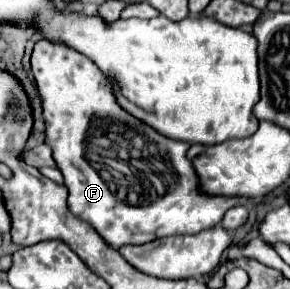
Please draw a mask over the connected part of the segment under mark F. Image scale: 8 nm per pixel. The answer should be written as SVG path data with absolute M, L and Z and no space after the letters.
M39 41L35 43L33 47L33 55L31 55L31 71L33 71L33 77L35 77L35 83L37 83L37 89L39 89L39 95L41 95L41 103L43 103L43 119L45 119L45 143L53 149L53 159L59 167L59 171L63 173L65 177L65 185L69 189L69 197L67 197L67 205L71 209L71 213L75 213L79 219L87 221L93 225L93 229L97 233L101 233L101 237L111 245L111 247L123 247L123 245L141 245L141 243L147 243L147 241L153 241L155 237L167 237L167 235L195 235L199 231L205 231L209 227L215 227L221 223L223 215L231 209L231 207L237 207L237 205L257 205L259 199L247 199L247 197L215 197L215 195L207 195L201 191L199 187L199 177L195 173L195 167L193 163L187 159L187 151L189 151L189 143L185 141L175 141L175 139L169 139L161 133L157 133L153 127L145 125L143 121L135 119L133 115L129 115L115 99L115 93L113 93L113 85L111 81L101 73L101 69L91 61L87 59L85 55L77 53L75 49L69 49L65 43L57 41L57 43L51 43L51 41Z

